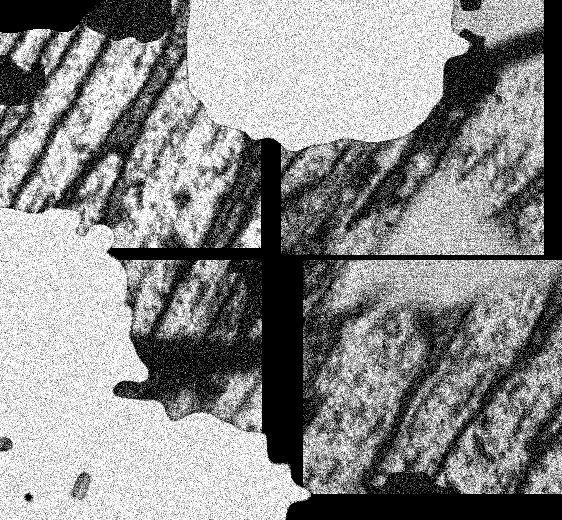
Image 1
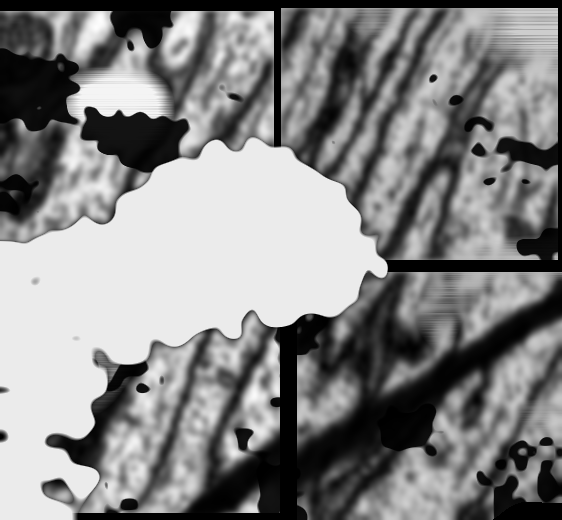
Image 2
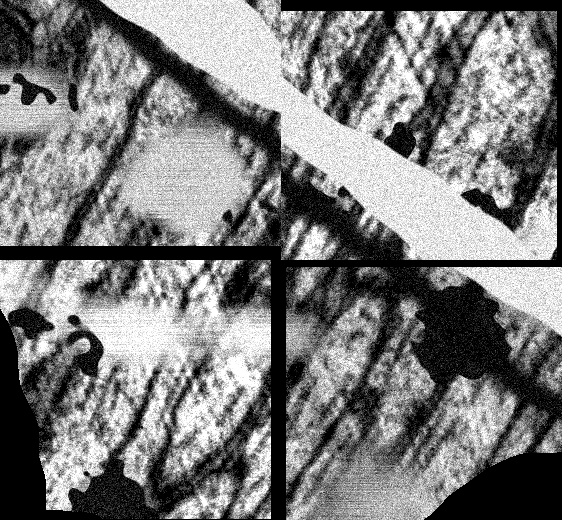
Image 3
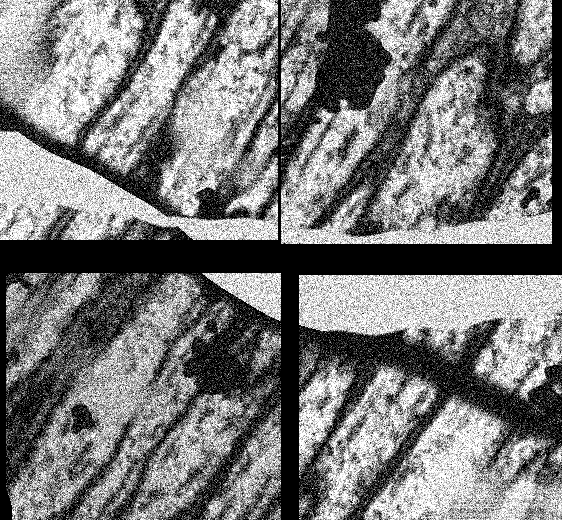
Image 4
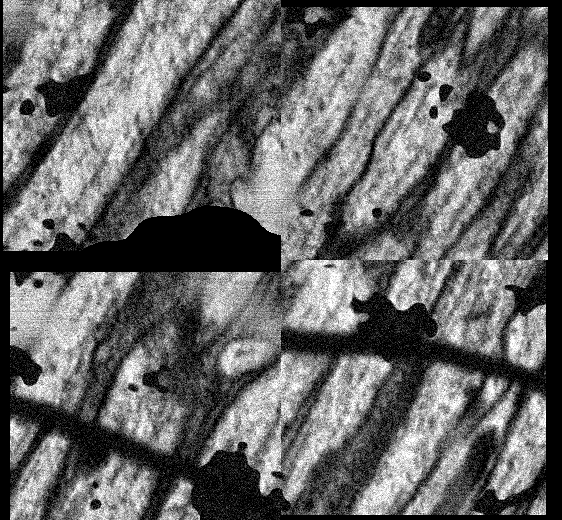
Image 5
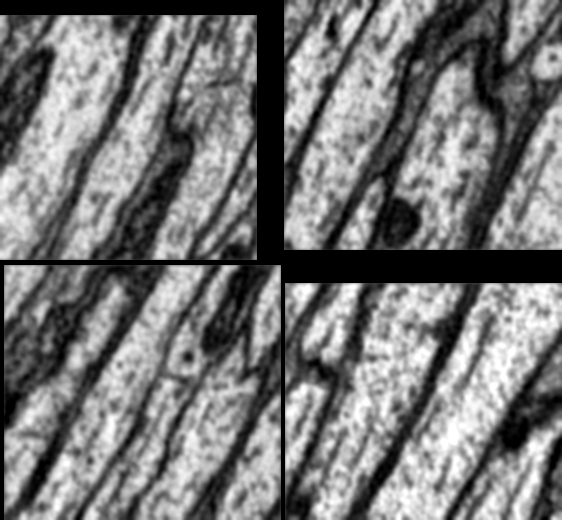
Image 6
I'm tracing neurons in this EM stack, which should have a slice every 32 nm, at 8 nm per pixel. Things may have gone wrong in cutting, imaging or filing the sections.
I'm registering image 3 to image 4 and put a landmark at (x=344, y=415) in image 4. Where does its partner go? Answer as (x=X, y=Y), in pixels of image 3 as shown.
(x=377, y=350)

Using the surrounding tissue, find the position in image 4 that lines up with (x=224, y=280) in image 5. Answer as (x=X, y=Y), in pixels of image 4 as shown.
(x=530, y=24)

